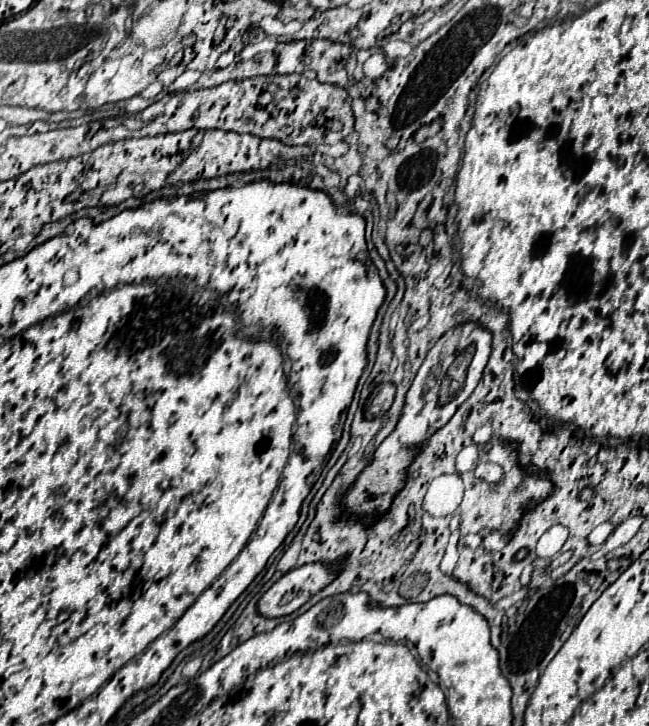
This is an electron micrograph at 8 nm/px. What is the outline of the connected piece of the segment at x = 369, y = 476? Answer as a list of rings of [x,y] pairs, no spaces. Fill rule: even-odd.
[[[465,322],[465,324],[459,324],[451,330],[447,330],[437,342],[435,346],[427,352],[427,358],[423,360],[409,392],[407,392],[407,398],[405,398],[405,410],[397,422],[397,428],[381,442],[381,446],[377,448],[375,452],[375,458],[373,462],[359,474],[357,482],[353,484],[353,488],[345,494],[343,498],[343,510],[347,514],[355,514],[359,518],[367,518],[367,516],[383,516],[395,494],[403,488],[405,484],[405,470],[407,466],[411,464],[411,460],[415,458],[415,454],[419,452],[419,446],[435,432],[439,430],[441,426],[445,426],[449,422],[449,418],[455,414],[455,410],[467,400],[467,396],[475,390],[475,386],[479,384],[481,376],[483,376],[483,368],[487,366],[487,360],[489,360],[489,354],[491,354],[491,332],[481,326],[479,322]],[[469,344],[475,344],[475,356],[473,356],[473,362],[471,362],[471,368],[469,368],[469,374],[467,374],[467,382],[465,382],[465,388],[461,390],[461,396],[453,398],[449,404],[443,404],[439,406],[439,386],[441,386],[441,380],[445,378],[445,372],[447,368],[451,366],[451,362],[455,360],[457,352],[461,352],[463,348],[467,348]]]

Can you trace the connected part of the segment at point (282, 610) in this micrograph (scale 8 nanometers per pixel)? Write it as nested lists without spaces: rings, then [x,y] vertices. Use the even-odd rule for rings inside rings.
[[[305,564],[293,568],[263,594],[257,610],[265,618],[289,616],[321,592],[329,580],[333,580],[333,568],[325,568],[325,564]]]

